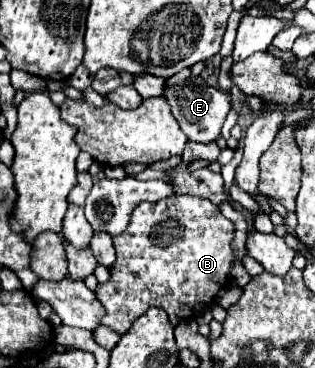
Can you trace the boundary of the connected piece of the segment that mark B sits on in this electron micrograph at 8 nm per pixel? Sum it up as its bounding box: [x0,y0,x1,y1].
[95,195,233,335]

